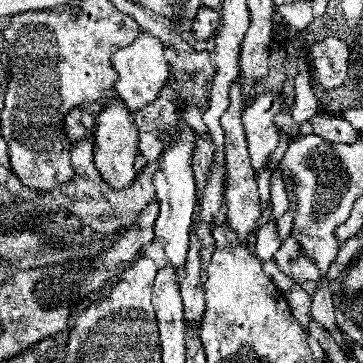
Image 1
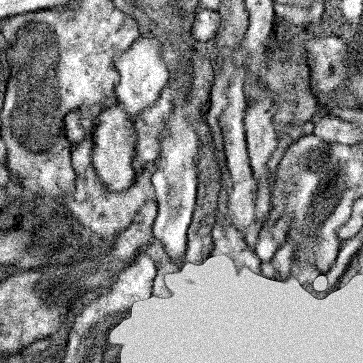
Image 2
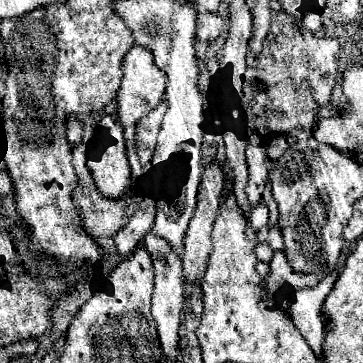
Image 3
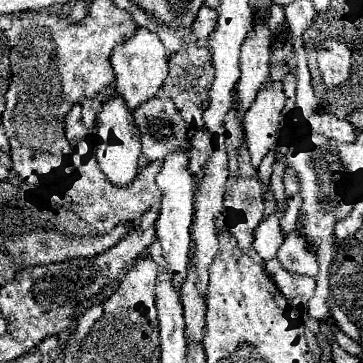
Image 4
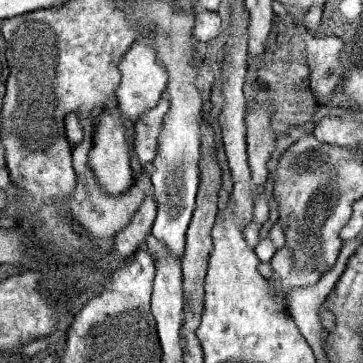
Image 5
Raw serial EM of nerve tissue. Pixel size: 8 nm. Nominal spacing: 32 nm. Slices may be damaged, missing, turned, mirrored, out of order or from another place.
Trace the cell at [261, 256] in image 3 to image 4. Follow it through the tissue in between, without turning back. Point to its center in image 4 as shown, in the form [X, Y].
[269, 237]

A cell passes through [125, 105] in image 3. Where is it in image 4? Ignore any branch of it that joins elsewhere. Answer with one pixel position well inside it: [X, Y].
[141, 64]

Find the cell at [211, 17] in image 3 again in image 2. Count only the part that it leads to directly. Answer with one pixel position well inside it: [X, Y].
[207, 23]

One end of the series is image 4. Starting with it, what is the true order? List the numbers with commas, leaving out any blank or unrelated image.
4, 1, 2, 5, 3

